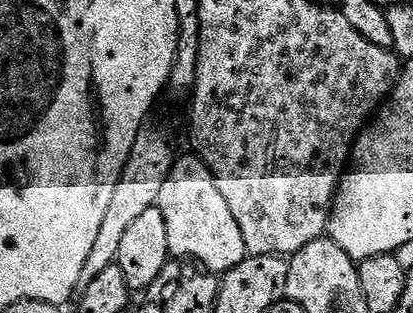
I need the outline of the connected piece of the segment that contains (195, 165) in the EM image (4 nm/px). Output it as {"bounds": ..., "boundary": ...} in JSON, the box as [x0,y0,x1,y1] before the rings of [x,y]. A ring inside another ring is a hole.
{"bounds":[156,153,246,276],"boundary":[[[196,153],[174,161],[156,205],[167,220],[167,248],[174,259],[188,260],[214,276],[223,276],[246,258],[243,232],[239,232],[235,215],[215,185],[215,176]]]}

